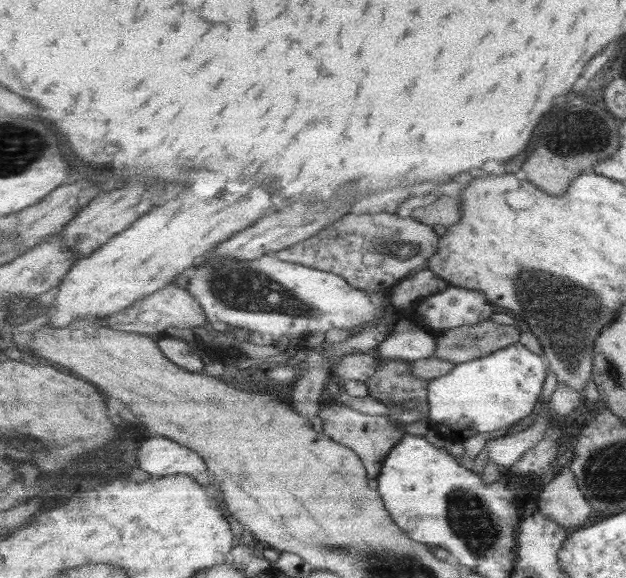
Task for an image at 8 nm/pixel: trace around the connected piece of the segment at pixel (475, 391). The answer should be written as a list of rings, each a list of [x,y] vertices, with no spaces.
[[[522,342],[513,343],[486,357],[455,364],[455,368],[446,375],[430,380],[428,384],[430,427],[445,439],[464,442],[478,433],[506,433],[515,430],[533,417],[534,409],[543,394],[547,380],[548,364],[541,354],[534,353]]]

